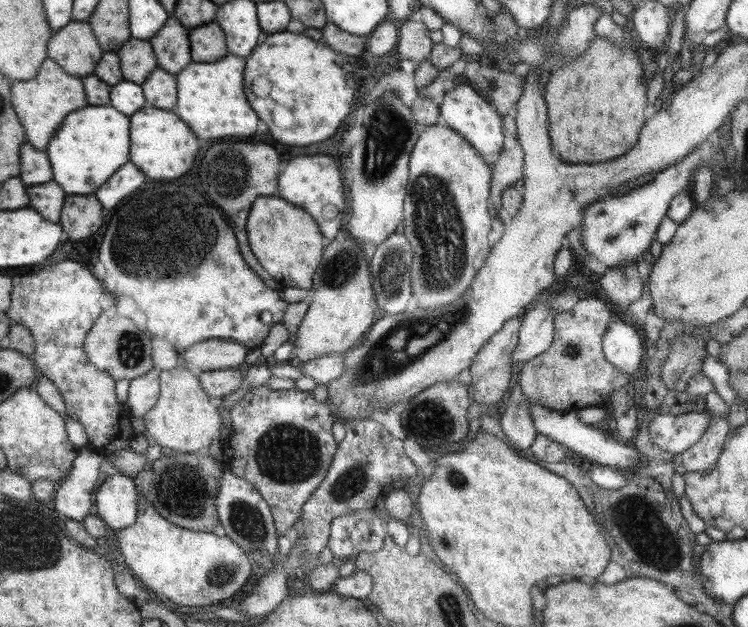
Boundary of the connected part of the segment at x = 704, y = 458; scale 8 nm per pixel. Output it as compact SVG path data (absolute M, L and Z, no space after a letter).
M705 412L709 417L709 428L689 449L679 454L679 466L682 472L707 472L715 468L723 444L728 438L726 423L715 414Z

